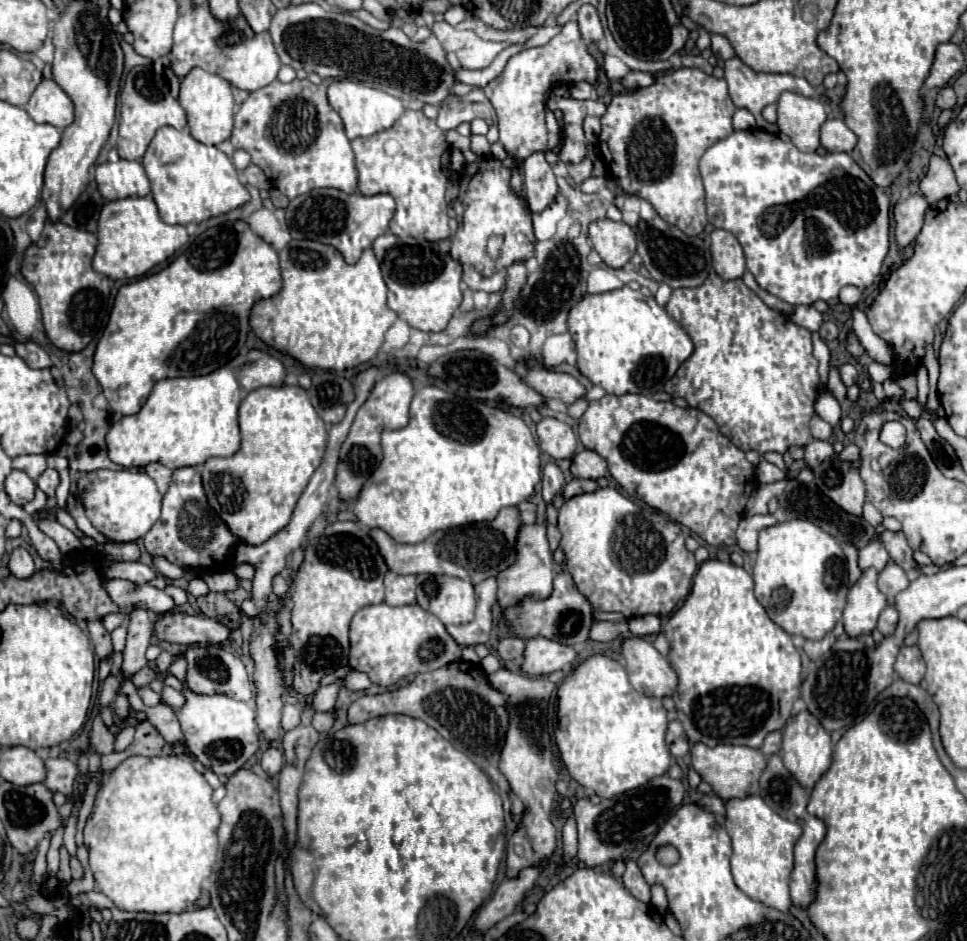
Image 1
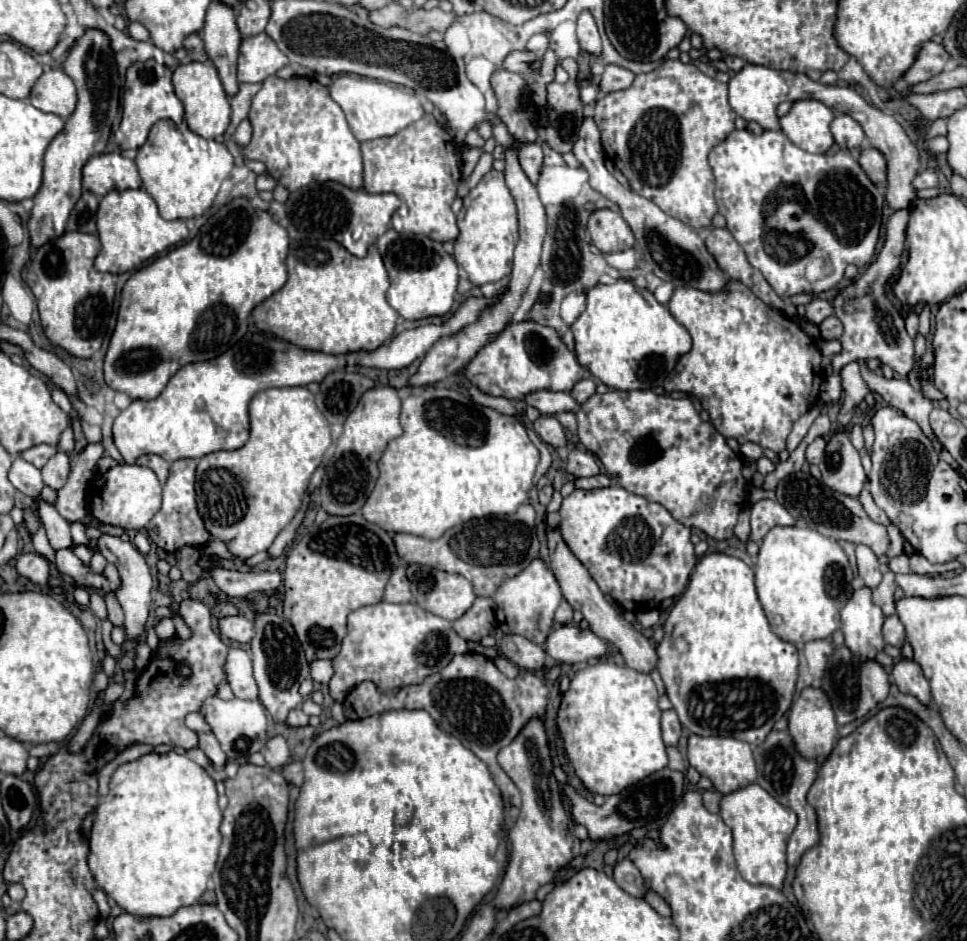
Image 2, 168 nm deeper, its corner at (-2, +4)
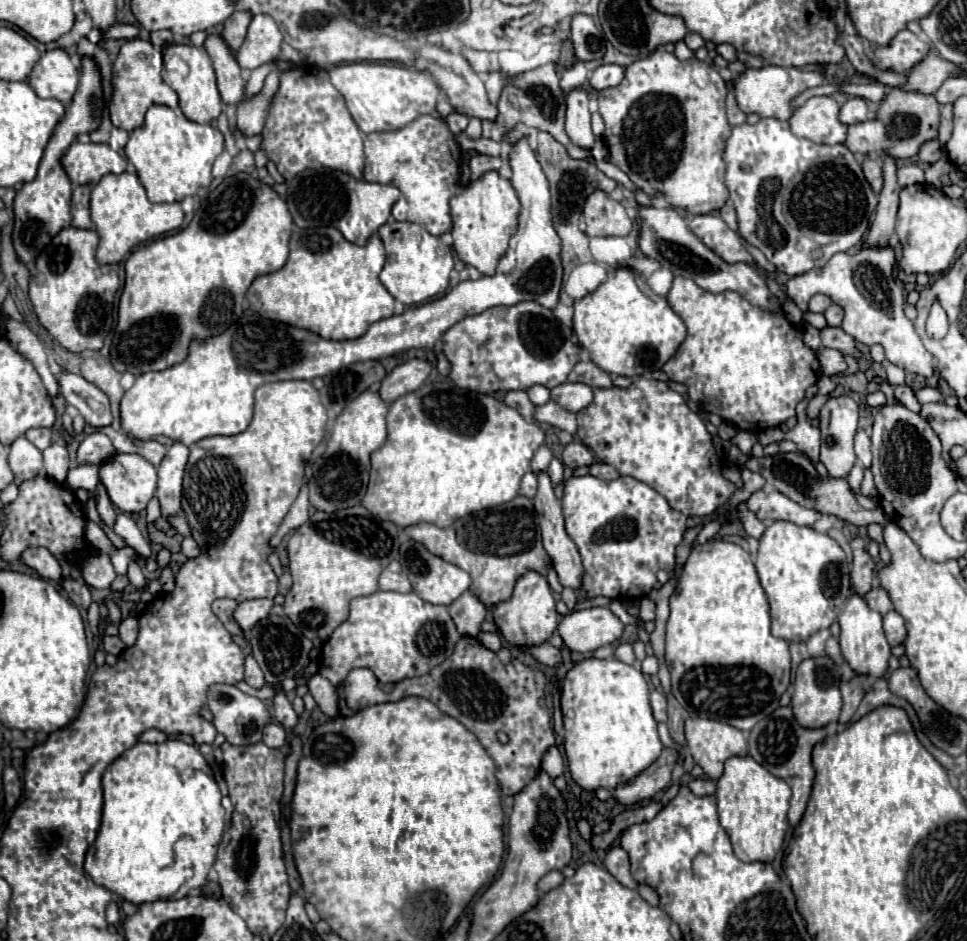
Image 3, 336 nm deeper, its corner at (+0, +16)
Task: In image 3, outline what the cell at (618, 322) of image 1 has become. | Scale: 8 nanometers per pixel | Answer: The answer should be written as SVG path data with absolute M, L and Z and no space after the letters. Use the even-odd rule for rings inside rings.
M618 268L608 274L608 280L600 288L596 288L596 292L574 302L574 334L578 342L590 352L590 358L598 368L602 368L608 374L640 376L646 372L660 370L674 356L674 352L686 338L686 324L680 320L680 316L676 316L676 312L670 308L670 304L664 298L672 286L672 278L674 274L668 268L658 268L646 280L652 292L658 294L656 296L656 294L646 294L636 286L634 272L630 268Z

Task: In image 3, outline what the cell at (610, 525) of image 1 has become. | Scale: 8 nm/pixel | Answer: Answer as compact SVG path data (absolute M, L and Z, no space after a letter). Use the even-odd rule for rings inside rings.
M590 474L572 476L564 486L562 508L566 532L574 540L582 558L584 574L580 590L586 592L586 598L608 596L612 600L636 600L646 596L656 584L656 572L672 570L676 546L686 532L686 516L672 510L664 496L660 496L656 490L630 476L620 476L618 480L600 480Z

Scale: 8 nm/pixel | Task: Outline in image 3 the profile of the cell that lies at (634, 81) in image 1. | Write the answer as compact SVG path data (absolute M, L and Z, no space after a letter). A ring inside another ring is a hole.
M602 64L594 70L594 74L590 78L590 86L594 90L604 90L604 88L612 88L612 86L620 84L622 78L624 78L624 72L618 64Z

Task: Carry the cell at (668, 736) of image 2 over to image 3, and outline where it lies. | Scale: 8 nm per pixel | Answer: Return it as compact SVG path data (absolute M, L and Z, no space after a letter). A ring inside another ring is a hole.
M652 690L650 694L650 706L652 706L652 714L656 718L656 722L666 722L666 696L658 690Z

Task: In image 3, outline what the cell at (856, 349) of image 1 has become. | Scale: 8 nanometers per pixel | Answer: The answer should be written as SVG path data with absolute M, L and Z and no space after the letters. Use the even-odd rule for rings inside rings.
M866 248L858 254L846 254L838 252L834 254L824 266L808 270L804 274L792 276L786 282L788 296L800 306L802 312L808 310L808 300L814 294L826 294L832 298L832 302L840 304L846 312L844 316L844 332L848 332L852 338L860 340L862 344L882 344L886 350L886 358L904 368L906 372L914 372L920 376L930 378L934 374L932 354L924 348L920 336L914 330L912 320L904 314L904 296L902 288L892 282L892 264L894 264L894 250L876 250ZM862 264L862 288L858 286L858 270ZM874 266L874 268L868 268Z

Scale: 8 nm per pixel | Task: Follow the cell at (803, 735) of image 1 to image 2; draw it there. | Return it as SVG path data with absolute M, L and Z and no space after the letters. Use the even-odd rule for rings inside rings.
M804 688L798 700L794 700L788 716L788 732L794 740L794 746L798 748L800 756L806 760L818 760L828 758L838 736L838 726L834 720L834 712L830 708L830 700L826 700L826 694L820 688Z

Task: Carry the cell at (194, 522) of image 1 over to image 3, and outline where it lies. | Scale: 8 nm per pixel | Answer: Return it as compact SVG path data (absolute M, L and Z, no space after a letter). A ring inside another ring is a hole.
M172 444L158 466L158 500L162 516L182 514L180 496L182 496L182 476L188 460L188 448L184 444Z

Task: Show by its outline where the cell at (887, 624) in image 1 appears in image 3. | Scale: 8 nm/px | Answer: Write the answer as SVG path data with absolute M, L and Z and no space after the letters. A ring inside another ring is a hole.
M888 612L888 616L884 616L884 632L886 632L886 640L888 644L894 648L898 644L902 644L906 640L906 624L904 618L898 612Z

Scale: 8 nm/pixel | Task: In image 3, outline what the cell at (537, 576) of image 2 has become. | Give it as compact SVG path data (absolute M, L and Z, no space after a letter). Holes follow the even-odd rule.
M528 572L522 578L518 578L512 598L506 602L500 602L494 608L494 622L500 630L500 634L504 636L504 640L510 642L512 646L530 648L530 646L538 646L538 644L546 642L558 626L556 602L554 602L554 594L552 594L546 578L536 572Z

